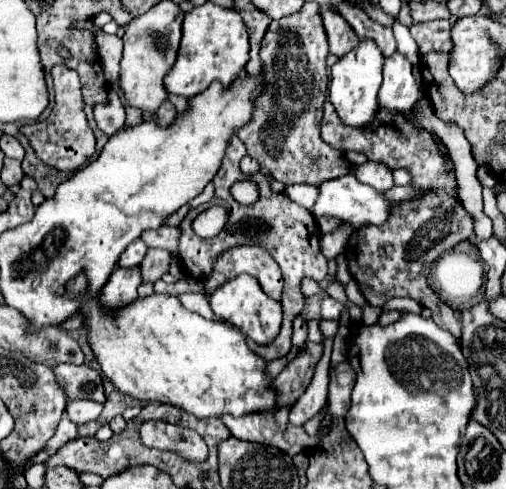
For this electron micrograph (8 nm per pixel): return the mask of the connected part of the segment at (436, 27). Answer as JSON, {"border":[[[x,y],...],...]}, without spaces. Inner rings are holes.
{"border":[[[440,19],[416,23],[410,27],[414,41],[420,47],[420,53],[446,52],[452,48],[450,31],[452,24],[449,20]]]}

